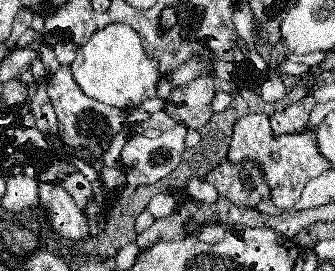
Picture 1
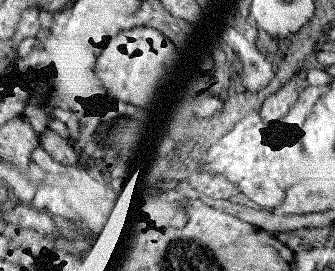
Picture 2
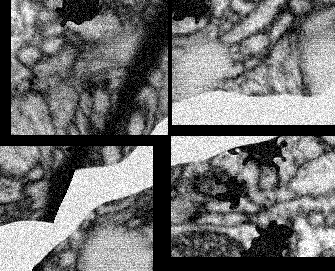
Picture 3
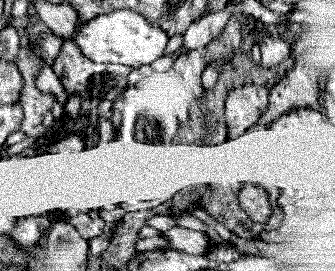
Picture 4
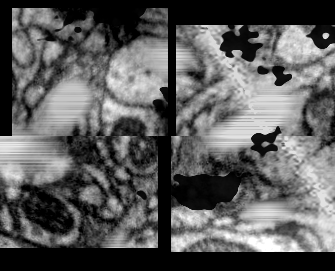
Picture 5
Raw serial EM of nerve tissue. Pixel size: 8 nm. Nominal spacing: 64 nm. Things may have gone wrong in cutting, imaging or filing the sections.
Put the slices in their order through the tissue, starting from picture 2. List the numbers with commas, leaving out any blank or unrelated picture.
2, 1, 4, 3, 5

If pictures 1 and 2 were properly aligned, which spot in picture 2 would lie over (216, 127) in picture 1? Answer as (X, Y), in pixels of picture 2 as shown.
(195, 132)

